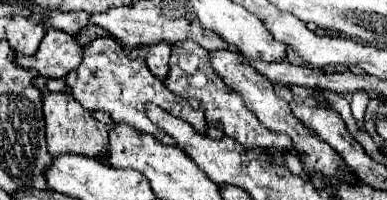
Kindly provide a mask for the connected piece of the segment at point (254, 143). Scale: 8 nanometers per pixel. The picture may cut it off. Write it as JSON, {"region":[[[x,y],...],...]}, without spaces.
{"region":[[[181,42],[173,46],[173,54],[171,54],[171,74],[165,80],[165,86],[187,100],[199,100],[205,104],[205,118],[209,122],[209,126],[221,128],[229,138],[241,142],[243,146],[251,146],[251,148],[267,148],[267,146],[279,146],[279,148],[291,148],[291,140],[285,134],[277,134],[269,128],[265,128],[257,116],[247,110],[243,98],[239,98],[239,94],[235,94],[235,90],[231,90],[211,68],[211,58],[209,52],[203,50],[199,44],[195,42]]]}

